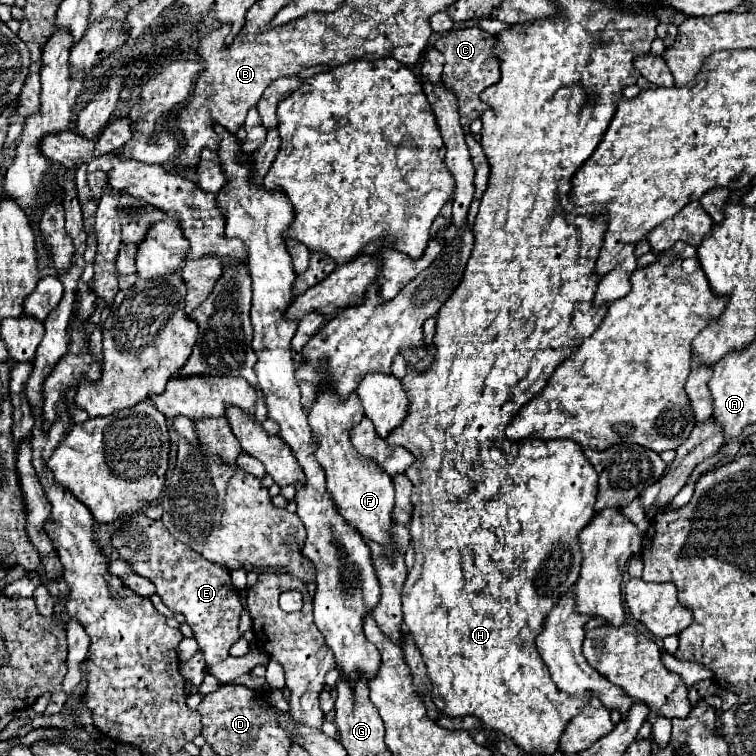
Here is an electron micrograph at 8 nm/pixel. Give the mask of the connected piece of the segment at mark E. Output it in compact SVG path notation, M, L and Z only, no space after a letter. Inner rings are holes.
M145 513L133 515L123 523L119 533L113 535L113 545L119 549L121 559L133 565L137 575L147 577L157 587L157 595L173 613L185 615L203 649L205 663L215 665L225 661L231 645L241 637L237 625L243 611L239 589L231 583L229 571L195 553L189 545L179 543L161 521L149 519Z

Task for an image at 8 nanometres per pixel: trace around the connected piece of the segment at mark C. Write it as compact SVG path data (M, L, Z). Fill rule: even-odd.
M473 25L473 27L459 27L449 31L447 35L443 35L441 39L437 39L435 47L443 53L445 57L445 65L443 65L443 85L457 97L457 105L461 111L461 125L465 131L469 131L469 125L483 113L489 109L489 105L485 105L479 97L479 93L483 89L487 89L489 85L497 83L500 79L500 62L493 55L493 47L495 47L495 37L487 31L483 31L481 27Z

